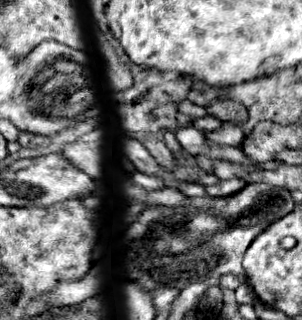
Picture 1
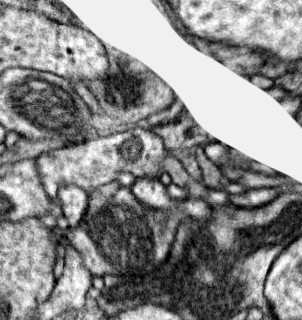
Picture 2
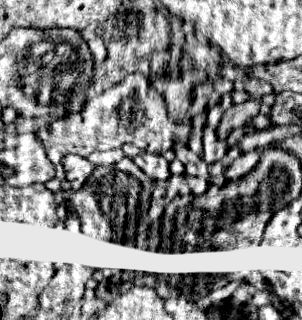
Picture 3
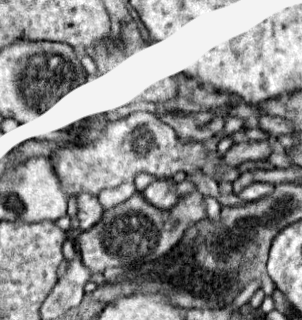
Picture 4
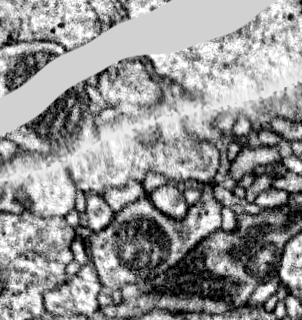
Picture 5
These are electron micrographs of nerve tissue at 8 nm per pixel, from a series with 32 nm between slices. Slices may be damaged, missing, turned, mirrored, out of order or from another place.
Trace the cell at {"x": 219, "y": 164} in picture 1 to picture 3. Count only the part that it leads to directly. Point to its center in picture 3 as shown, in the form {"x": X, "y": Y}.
{"x": 260, "y": 139}

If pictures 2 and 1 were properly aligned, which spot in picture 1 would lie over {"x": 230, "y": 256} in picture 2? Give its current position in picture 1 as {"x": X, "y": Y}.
{"x": 206, "y": 233}

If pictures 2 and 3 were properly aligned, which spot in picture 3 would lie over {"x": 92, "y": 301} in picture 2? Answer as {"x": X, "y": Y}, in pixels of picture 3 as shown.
{"x": 90, "y": 290}

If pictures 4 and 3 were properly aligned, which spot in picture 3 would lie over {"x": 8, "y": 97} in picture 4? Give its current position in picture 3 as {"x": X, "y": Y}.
{"x": 8, "y": 86}

